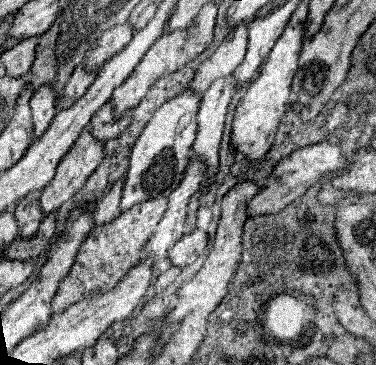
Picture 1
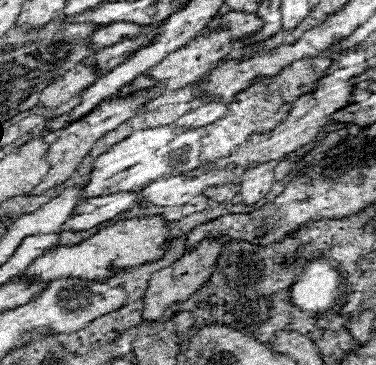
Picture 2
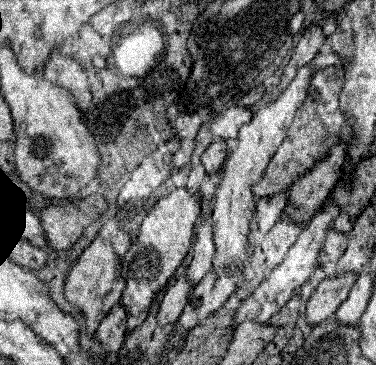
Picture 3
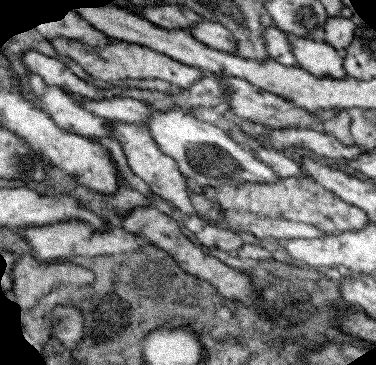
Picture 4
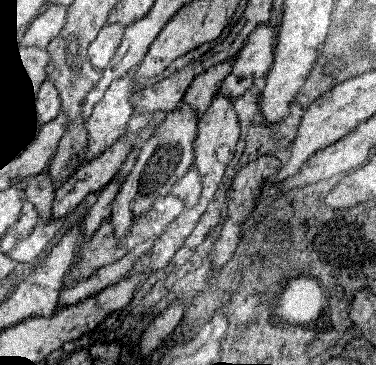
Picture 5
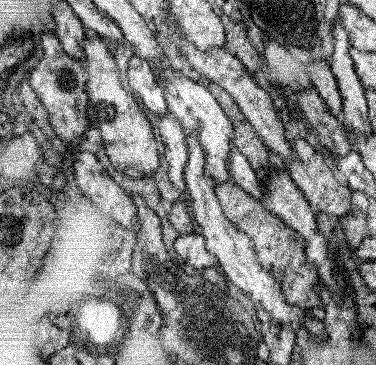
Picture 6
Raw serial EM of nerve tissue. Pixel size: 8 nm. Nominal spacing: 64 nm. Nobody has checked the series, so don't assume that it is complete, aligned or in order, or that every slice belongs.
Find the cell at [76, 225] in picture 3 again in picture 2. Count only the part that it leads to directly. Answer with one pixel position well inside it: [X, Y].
[157, 356]

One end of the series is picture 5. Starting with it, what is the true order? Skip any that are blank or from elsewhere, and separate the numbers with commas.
5, 4, 1, 2, 6, 3

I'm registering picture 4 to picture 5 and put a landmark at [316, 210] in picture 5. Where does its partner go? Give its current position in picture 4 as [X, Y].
[108, 280]

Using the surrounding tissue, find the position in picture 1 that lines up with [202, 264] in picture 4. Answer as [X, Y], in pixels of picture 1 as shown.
[219, 259]

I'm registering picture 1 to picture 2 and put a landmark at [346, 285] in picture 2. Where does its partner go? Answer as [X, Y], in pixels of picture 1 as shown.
[276, 348]

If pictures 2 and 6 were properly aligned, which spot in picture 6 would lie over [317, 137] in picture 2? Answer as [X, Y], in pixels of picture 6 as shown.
[244, 307]

